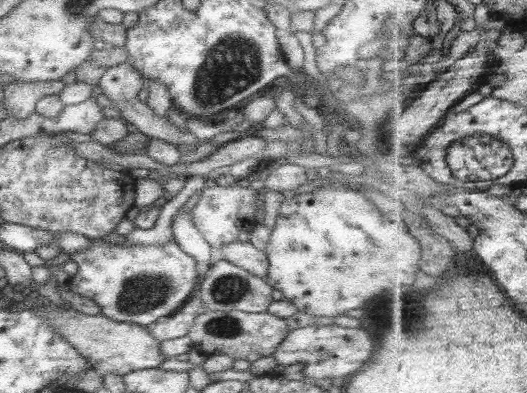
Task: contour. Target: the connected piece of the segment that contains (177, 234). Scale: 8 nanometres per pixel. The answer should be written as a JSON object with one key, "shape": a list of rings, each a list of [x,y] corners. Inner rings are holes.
{"shape":[[[178,209],[174,214],[171,225],[172,240],[181,252],[188,254],[194,260],[199,271],[204,273],[216,259],[215,251],[196,231],[188,212]]]}

